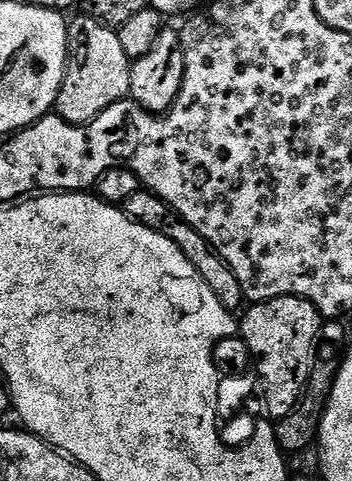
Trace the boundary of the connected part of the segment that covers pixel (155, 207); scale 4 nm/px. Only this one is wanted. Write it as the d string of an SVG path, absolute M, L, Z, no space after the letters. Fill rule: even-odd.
M141 190L134 193L122 207L131 220L137 220L142 226L174 241L182 250L182 254L186 254L186 258L190 258L190 262L204 279L204 284L210 286L210 290L214 290L218 302L222 302L222 306L226 306L228 312L236 314L245 307L246 301L242 294L242 286L238 282L238 278L234 278L234 270L230 270L230 266L223 258L208 245L206 238L202 238L202 234L198 234L198 230L194 230L181 216L173 212L162 198L158 198L147 190Z

